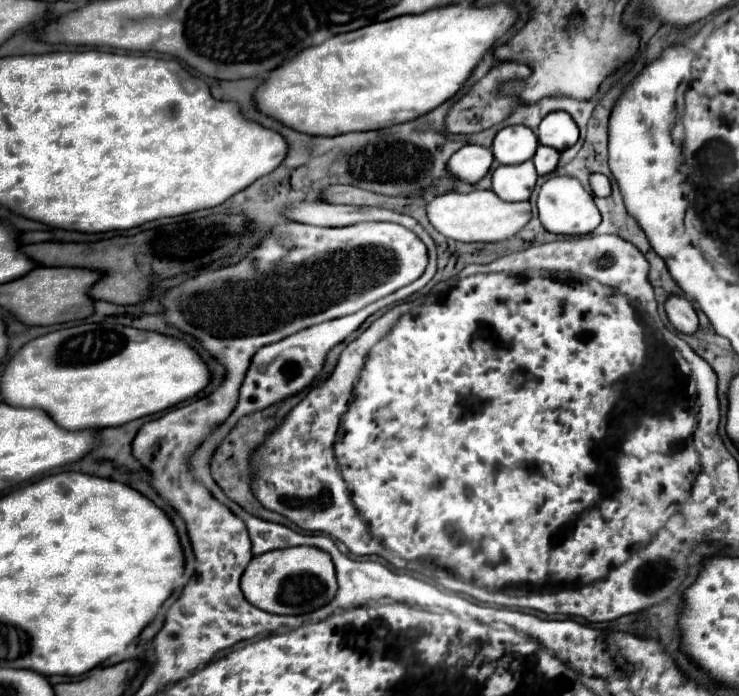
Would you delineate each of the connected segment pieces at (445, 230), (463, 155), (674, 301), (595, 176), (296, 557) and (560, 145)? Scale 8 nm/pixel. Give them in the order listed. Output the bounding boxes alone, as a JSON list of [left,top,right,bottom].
[[428,191,530,243],[448,145,494,185],[666,297,698,335],[590,173,612,197],[242,547,338,615],[538,111,578,151]]

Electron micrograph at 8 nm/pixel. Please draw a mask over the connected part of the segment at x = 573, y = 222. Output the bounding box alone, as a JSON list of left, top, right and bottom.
[538,177,600,235]

